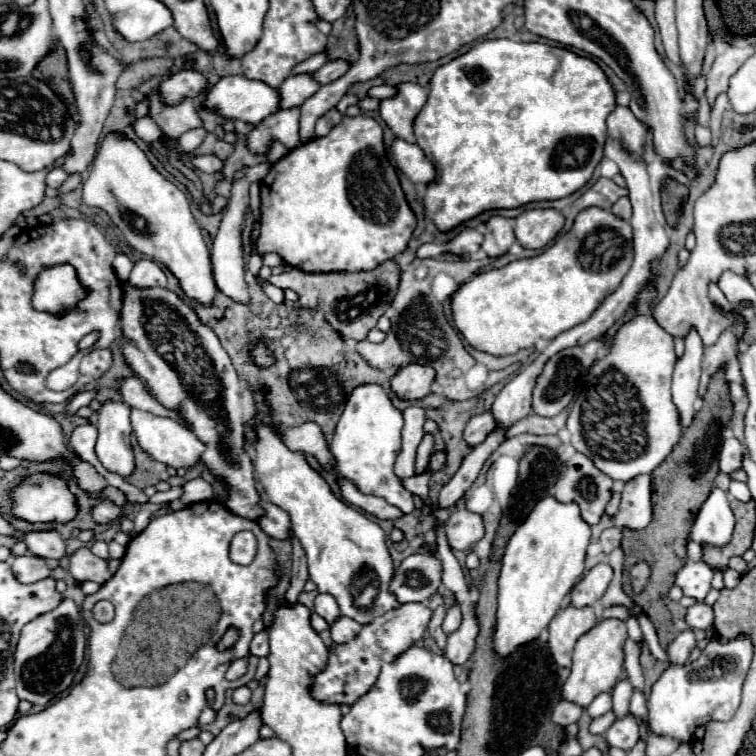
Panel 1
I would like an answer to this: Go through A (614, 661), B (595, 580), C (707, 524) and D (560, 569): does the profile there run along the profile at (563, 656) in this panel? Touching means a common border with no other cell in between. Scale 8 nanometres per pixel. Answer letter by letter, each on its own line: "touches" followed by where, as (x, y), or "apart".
A: touches (582, 635)
B: touches (580, 607)
C: apart
D: touches (553, 617)

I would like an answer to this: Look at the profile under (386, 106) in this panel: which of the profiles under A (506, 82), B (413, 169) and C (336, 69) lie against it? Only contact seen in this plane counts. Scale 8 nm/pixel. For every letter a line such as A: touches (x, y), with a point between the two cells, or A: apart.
A: touches (416, 115)
B: touches (404, 140)
C: apart

